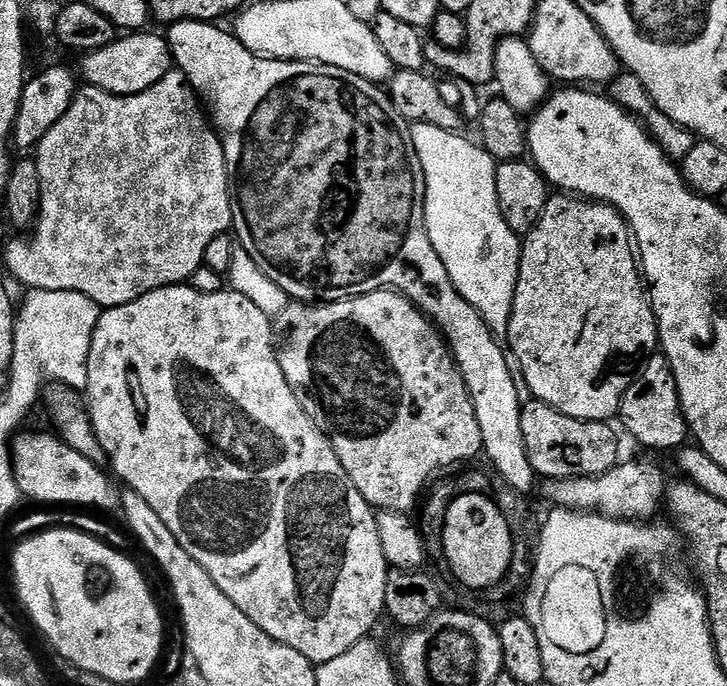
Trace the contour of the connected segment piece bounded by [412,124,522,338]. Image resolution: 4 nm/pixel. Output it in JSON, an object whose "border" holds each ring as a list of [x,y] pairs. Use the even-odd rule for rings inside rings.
{"border":[[[414,124],[412,137],[426,182],[424,221],[430,242],[434,250],[438,250],[438,258],[442,258],[442,266],[446,266],[446,274],[450,274],[450,282],[454,282],[458,294],[462,294],[462,298],[466,298],[466,302],[482,314],[486,326],[496,337],[507,337],[514,290],[518,286],[522,240],[514,230],[510,230],[510,226],[506,226],[506,218],[502,218],[502,210],[498,206],[497,161],[475,139],[467,140],[467,135],[438,130],[438,126]]]}

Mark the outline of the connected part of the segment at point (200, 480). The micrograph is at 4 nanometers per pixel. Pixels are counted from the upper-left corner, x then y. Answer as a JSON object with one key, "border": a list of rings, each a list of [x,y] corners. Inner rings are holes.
{"border":[[[187,283],[172,284],[168,288],[142,294],[142,298],[126,306],[103,309],[90,342],[86,407],[107,463],[112,463],[115,479],[121,485],[128,484],[124,486],[150,502],[154,514],[166,522],[170,534],[178,538],[186,554],[190,554],[190,558],[194,558],[194,562],[210,574],[218,590],[222,590],[222,594],[226,594],[226,598],[230,598],[230,602],[234,602],[234,606],[238,606],[238,610],[242,610],[242,614],[246,614],[258,630],[290,646],[290,650],[298,650],[311,664],[319,666],[346,654],[346,650],[371,633],[368,631],[379,622],[380,616],[382,620],[390,566],[386,562],[386,554],[382,554],[376,512],[366,498],[358,494],[354,482],[350,482],[342,462],[336,457],[331,440],[308,417],[294,390],[290,390],[286,374],[282,374],[277,345],[272,345],[272,324],[270,317],[262,314],[250,298],[242,298],[242,294],[231,290],[202,294]]]}

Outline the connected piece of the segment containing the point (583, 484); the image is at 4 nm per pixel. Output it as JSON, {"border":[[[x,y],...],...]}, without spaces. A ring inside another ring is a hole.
{"border":[[[617,463],[606,474],[601,476],[579,476],[565,480],[550,480],[543,486],[544,492],[553,501],[555,507],[568,508],[572,512],[591,512],[609,516],[611,520],[631,520],[648,522],[660,508],[668,484],[664,481],[664,472],[652,464]]]}

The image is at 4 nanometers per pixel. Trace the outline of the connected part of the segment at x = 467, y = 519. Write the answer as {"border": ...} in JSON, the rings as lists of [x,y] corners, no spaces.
{"border":[[[462,494],[446,510],[442,521],[444,556],[452,572],[468,588],[487,590],[499,584],[512,561],[508,517],[488,494]]]}

